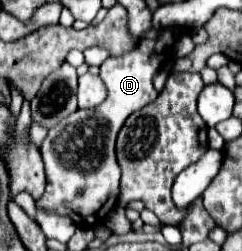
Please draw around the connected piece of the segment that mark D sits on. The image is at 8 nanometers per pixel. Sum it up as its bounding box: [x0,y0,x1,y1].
[37,27,187,227]

